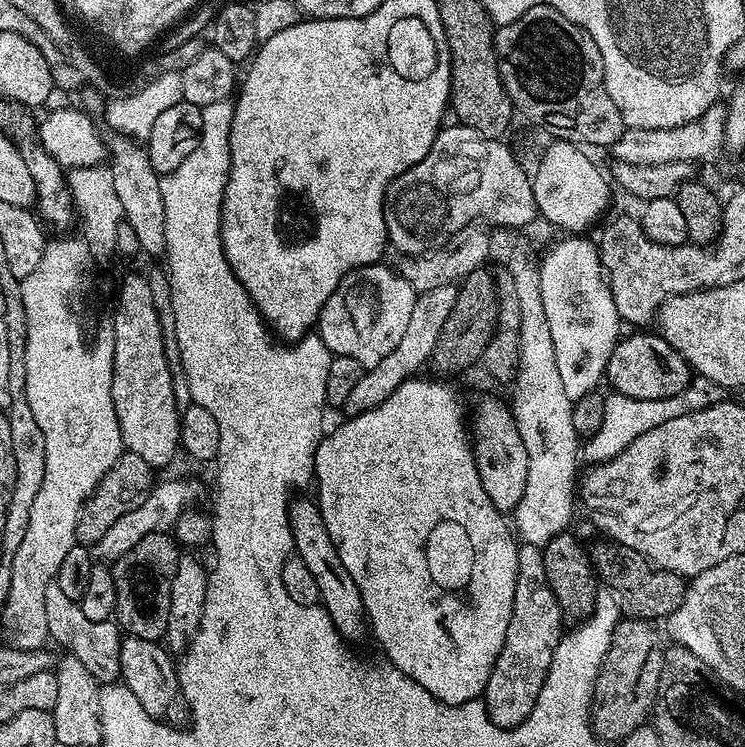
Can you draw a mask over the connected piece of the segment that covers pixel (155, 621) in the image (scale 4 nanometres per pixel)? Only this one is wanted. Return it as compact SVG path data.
M167 531L152 532L134 550L128 550L111 565L114 590L118 590L115 619L127 635L159 641L167 633L170 618L170 586L181 549Z

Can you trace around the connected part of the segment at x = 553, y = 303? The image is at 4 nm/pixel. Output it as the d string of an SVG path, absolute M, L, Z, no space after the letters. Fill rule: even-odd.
M568 234L539 261L543 309L546 310L547 325L550 326L551 341L554 342L555 361L563 389L570 400L577 400L597 391L605 379L610 354L617 340L621 339L622 321L614 306L614 298L608 289L604 268L600 265L600 249L595 239L587 240L584 234Z

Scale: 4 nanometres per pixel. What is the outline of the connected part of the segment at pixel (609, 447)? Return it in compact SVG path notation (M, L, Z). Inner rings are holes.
M693 375L692 380L678 394L670 398L634 399L621 392L610 392L604 396L605 417L602 418L602 427L598 433L587 439L583 445L582 456L587 463L604 463L616 457L634 439L640 437L656 426L662 426L673 418L680 418L686 413L697 412L706 406L720 404L726 398L726 390L720 384L705 376Z

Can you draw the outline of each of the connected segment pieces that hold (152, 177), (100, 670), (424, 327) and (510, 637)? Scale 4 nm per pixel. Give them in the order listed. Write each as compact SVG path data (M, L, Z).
M120 138L117 141L110 148L110 178L114 182L115 193L122 202L123 223L128 224L130 230L134 230L134 238L138 238L143 255L163 257L166 246L166 214L160 190L161 173L154 170L147 151L137 141L131 138Z
M56 583L46 586L46 626L49 637L66 648L67 655L78 658L78 662L90 670L97 684L103 686L120 680L121 629L112 620L90 622L90 618L82 614L79 603L66 598L62 586Z
M456 284L438 286L438 290L419 293L414 302L414 310L410 313L410 322L406 325L406 334L402 334L402 339L378 366L367 369L362 378L358 378L354 390L350 390L350 398L346 398L343 411L348 414L365 412L390 398L402 382L413 379L420 367L427 365L432 359L432 351L438 342L438 334L442 334L442 326L446 326L446 318L456 309L458 297L456 297Z
M521 543L516 553L518 574L510 626L506 626L506 642L490 670L490 678L482 697L482 707L488 711L488 717L503 728L516 728L526 722L526 718L530 718L534 702L538 702L538 694L542 694L554 650L566 625L566 617L560 610L558 598L554 598L554 590L550 590L550 582L546 578L543 547Z

